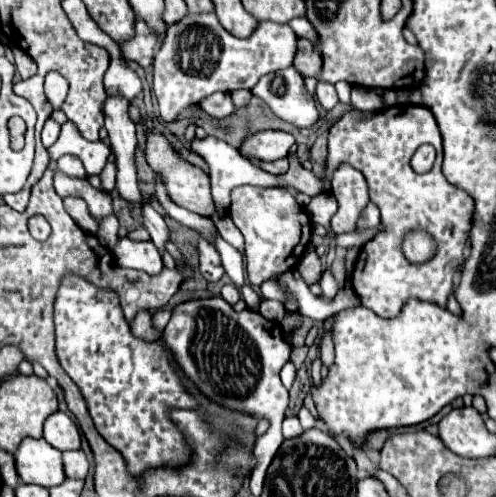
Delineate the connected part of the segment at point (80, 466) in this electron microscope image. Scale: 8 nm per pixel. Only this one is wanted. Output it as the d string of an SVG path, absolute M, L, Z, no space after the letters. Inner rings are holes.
M82 449L66 451L66 453L62 453L62 459L64 459L64 473L66 473L66 477L70 477L70 479L84 479L88 475L90 463L88 463L88 459L86 459Z

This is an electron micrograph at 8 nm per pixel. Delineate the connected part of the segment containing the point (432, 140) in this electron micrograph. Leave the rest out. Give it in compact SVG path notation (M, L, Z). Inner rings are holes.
M412 105L412 109L402 107L402 111L382 109L366 113L352 109L344 113L328 133L324 179L330 181L342 163L352 165L366 177L370 199L382 215L382 229L362 247L352 273L352 287L360 303L380 317L400 315L408 299L422 299L446 307L454 291L454 271L464 263L464 245L470 231L474 201L442 175L442 137L432 111L422 105ZM424 143L434 145L438 157L432 171L418 175L410 167L410 157ZM408 231L426 231L432 235L436 243L432 259L408 263L402 251Z

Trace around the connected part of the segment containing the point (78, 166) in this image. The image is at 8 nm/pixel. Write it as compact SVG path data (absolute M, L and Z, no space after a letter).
M72 155L60 157L60 159L56 161L56 165L58 165L58 171L66 173L68 177L80 177L80 179L86 177L86 169L84 169L82 161L76 159L76 157L72 157Z

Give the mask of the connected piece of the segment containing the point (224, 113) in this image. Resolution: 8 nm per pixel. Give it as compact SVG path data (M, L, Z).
M224 93L210 95L208 99L204 99L200 103L200 107L202 107L202 111L206 111L214 119L224 119L224 117L228 117L234 111L230 95L224 95Z

